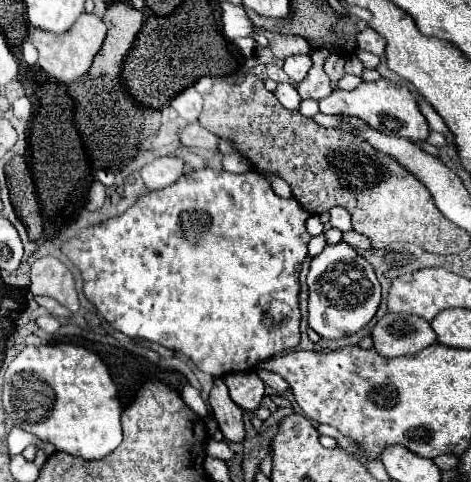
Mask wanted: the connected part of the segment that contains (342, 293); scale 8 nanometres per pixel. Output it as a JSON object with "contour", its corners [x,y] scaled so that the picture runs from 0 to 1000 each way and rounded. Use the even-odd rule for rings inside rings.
{"contour":[[[732,502],[690,510],[690,519],[660,539],[652,593],[656,680],[699,705],[762,689],[796,656],[800,635],[809,627],[809,589],[796,573],[792,552]]]}

